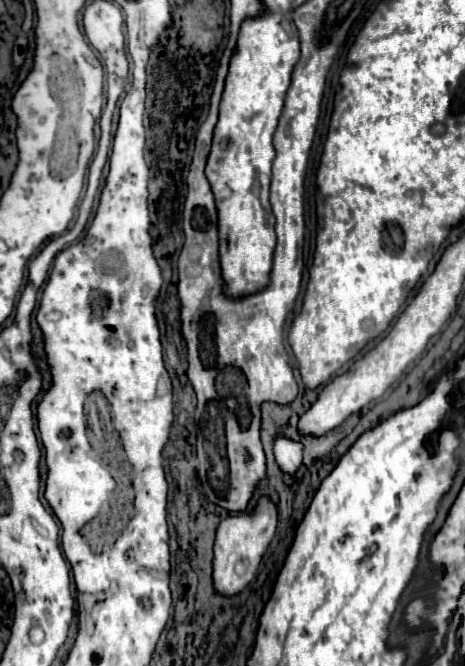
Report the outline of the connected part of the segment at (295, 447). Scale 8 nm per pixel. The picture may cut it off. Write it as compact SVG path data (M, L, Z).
M279 438L275 442L275 460L283 472L295 474L297 468L301 466L301 456L303 456L303 446L299 442L287 438Z

